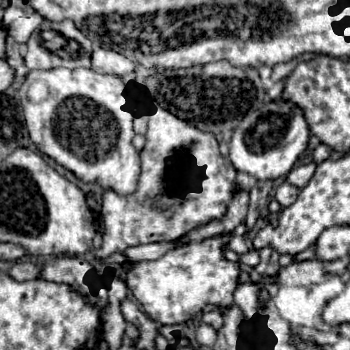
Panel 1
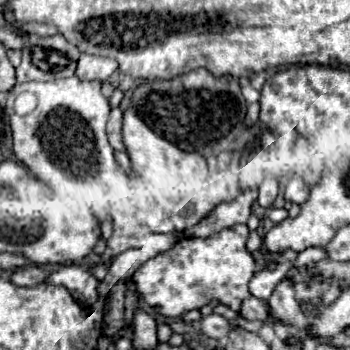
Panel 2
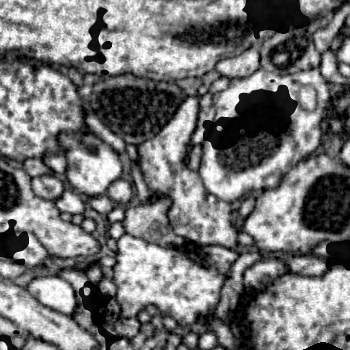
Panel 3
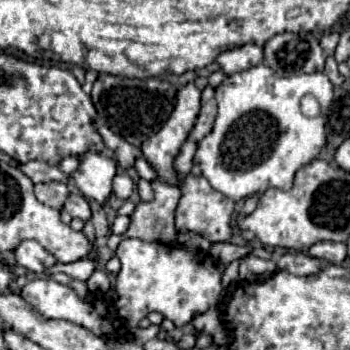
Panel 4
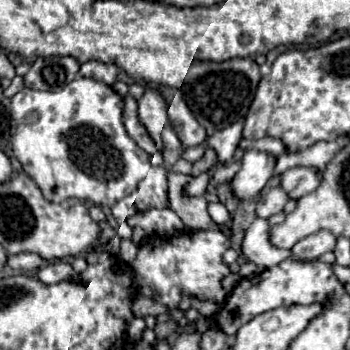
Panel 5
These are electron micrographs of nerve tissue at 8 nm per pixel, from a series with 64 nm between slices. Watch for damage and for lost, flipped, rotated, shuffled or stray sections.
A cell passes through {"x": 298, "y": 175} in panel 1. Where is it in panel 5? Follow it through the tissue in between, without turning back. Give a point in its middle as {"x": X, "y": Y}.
{"x": 298, "y": 181}

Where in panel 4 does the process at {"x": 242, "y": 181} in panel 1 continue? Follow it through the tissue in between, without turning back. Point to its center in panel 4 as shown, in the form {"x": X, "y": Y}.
{"x": 121, "y": 184}

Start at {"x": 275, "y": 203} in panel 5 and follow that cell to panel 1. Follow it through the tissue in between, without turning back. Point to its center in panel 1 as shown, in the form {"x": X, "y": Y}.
{"x": 287, "y": 194}

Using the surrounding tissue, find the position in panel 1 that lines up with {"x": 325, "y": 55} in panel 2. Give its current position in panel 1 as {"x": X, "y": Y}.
{"x": 335, "y": 44}

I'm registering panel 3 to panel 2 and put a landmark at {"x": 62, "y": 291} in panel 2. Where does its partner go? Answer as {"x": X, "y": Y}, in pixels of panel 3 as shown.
{"x": 282, "y": 283}

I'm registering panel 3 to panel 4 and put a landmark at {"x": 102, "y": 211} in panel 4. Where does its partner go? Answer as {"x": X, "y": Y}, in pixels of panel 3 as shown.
{"x": 102, "y": 213}

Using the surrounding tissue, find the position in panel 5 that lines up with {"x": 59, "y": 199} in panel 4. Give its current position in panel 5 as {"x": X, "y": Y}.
{"x": 297, "y": 183}

